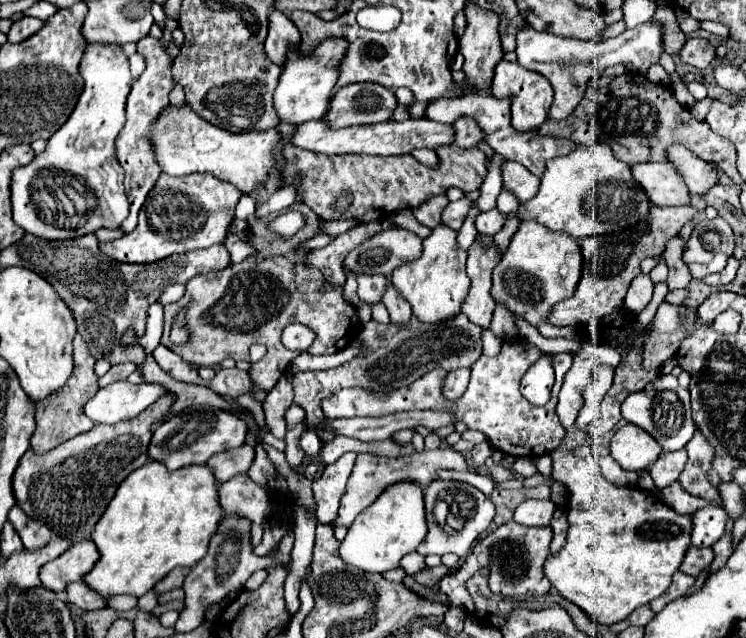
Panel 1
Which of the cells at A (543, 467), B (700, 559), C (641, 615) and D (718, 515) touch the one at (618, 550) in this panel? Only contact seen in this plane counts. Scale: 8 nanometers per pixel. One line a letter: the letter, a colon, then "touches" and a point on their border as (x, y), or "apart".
A: touches (552, 464)
B: touches (683, 557)
C: touches (635, 609)
D: touches (692, 529)

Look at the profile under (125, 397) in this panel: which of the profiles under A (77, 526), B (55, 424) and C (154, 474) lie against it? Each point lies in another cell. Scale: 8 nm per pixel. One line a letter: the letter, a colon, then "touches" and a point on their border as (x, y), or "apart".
A: touches (132, 417)
B: touches (85, 404)
C: apart

